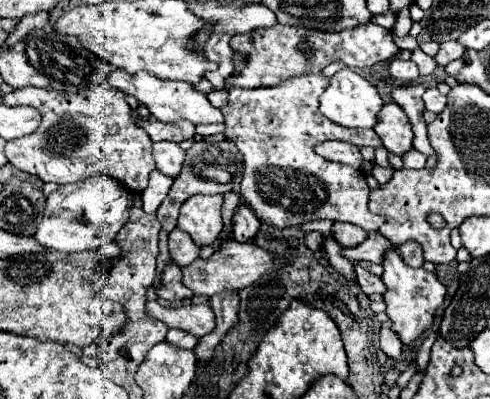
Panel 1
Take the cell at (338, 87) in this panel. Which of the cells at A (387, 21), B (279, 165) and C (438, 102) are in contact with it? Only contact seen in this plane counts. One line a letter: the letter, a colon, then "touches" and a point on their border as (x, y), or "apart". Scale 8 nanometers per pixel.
A: apart
B: touches (332, 120)
C: apart

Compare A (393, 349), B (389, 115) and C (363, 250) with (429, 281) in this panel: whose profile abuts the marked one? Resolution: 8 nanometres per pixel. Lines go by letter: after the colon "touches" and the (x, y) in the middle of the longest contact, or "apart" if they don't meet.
A: touches (396, 333)
B: apart
C: touches (384, 252)

